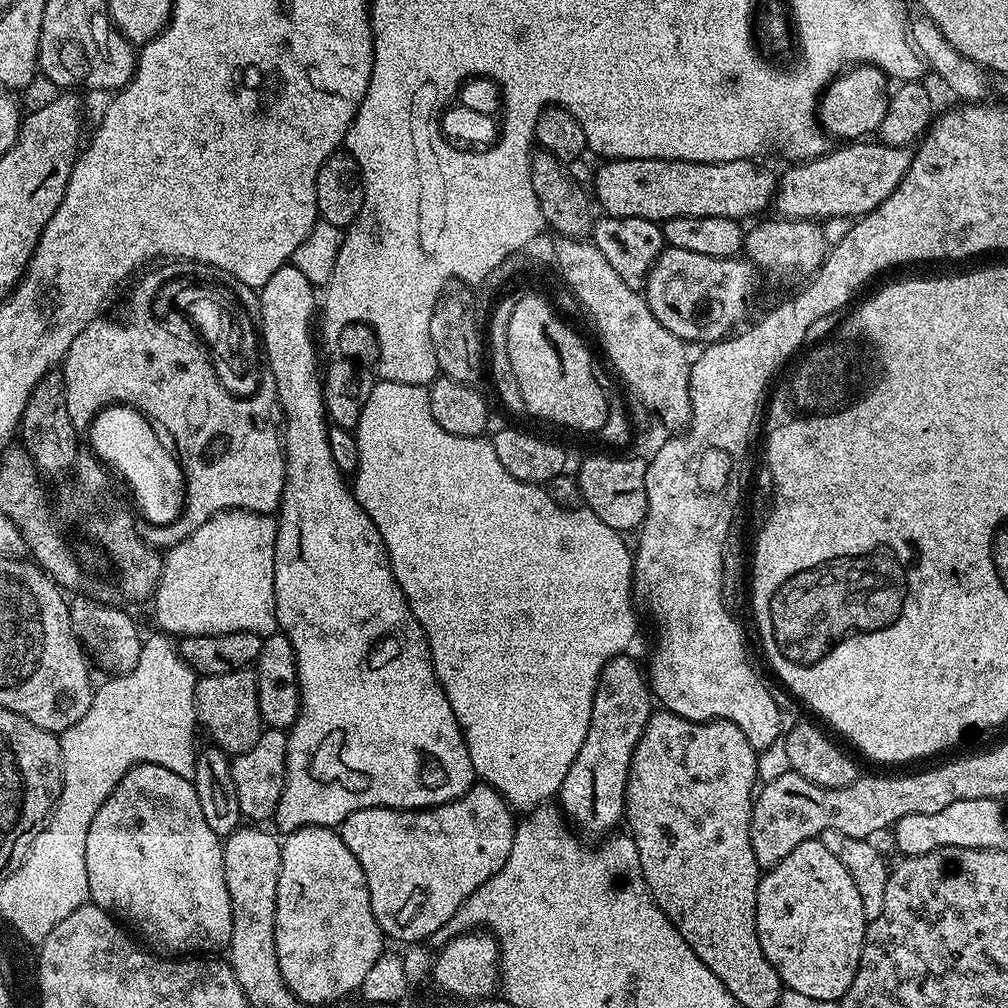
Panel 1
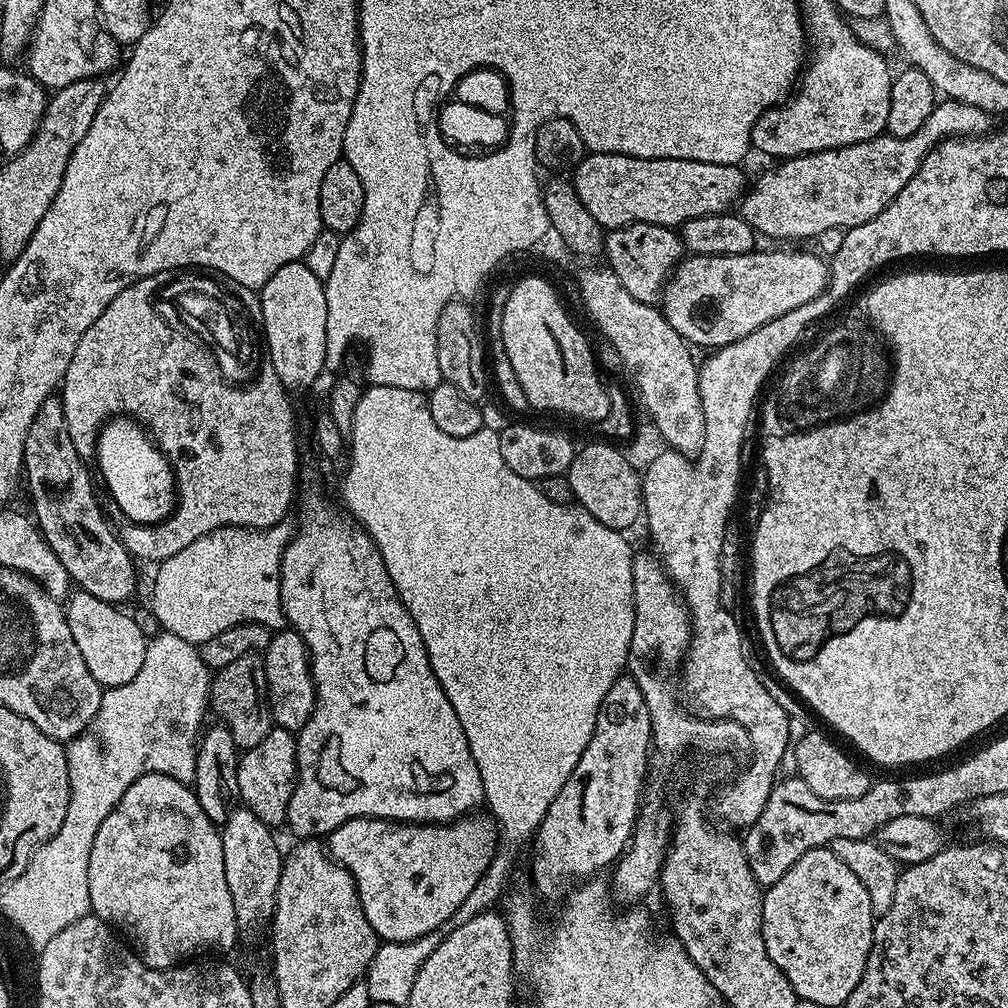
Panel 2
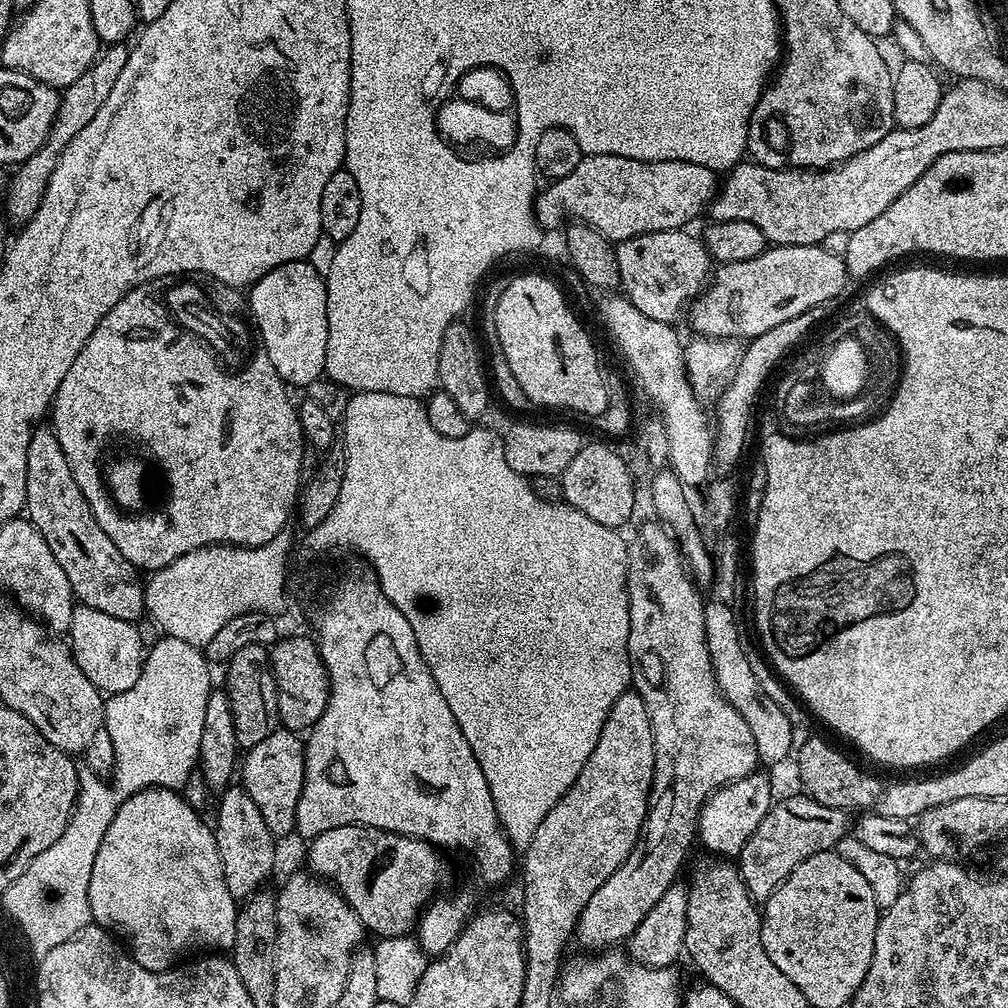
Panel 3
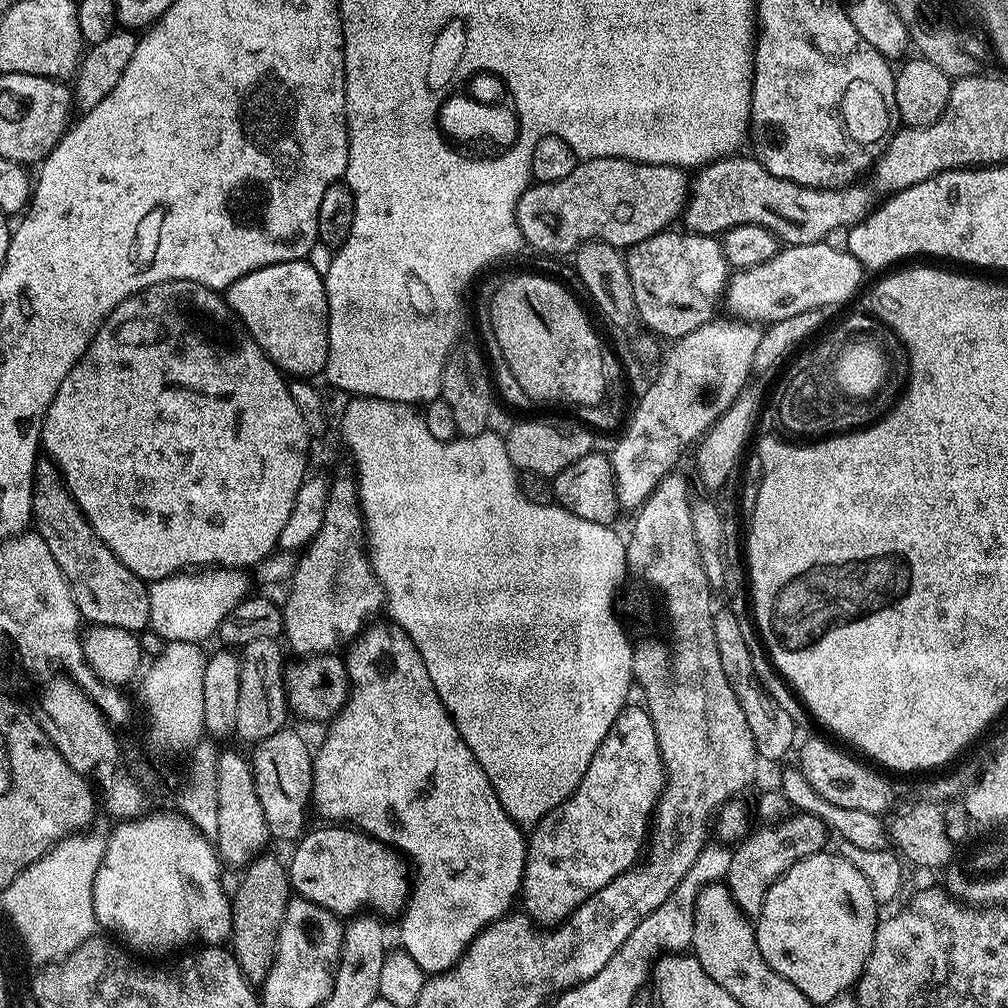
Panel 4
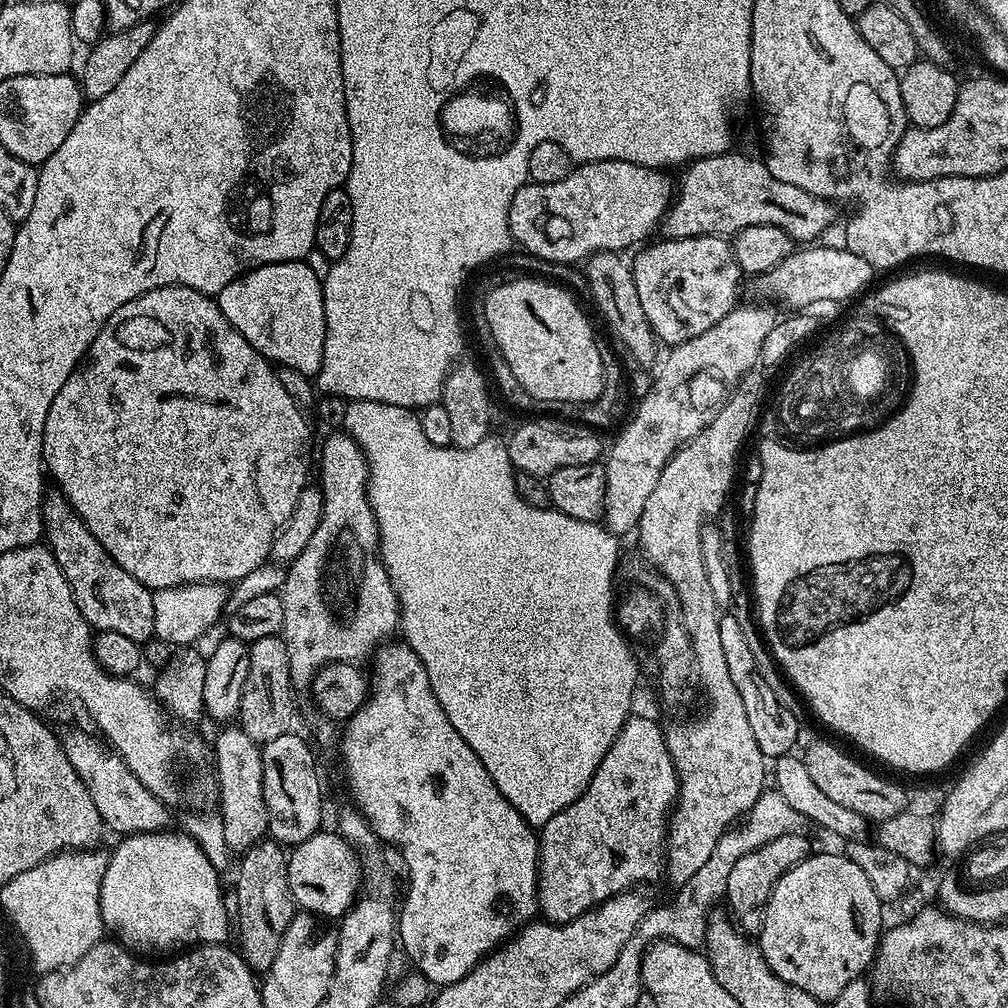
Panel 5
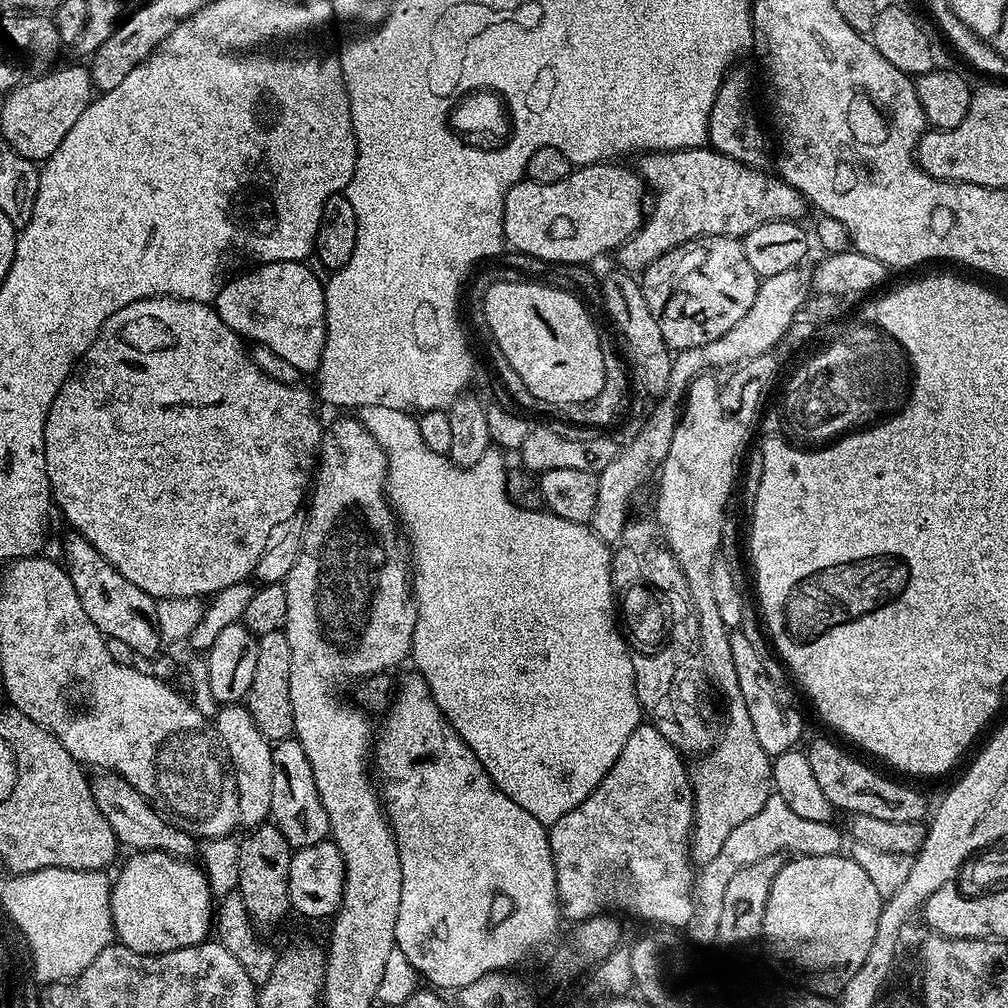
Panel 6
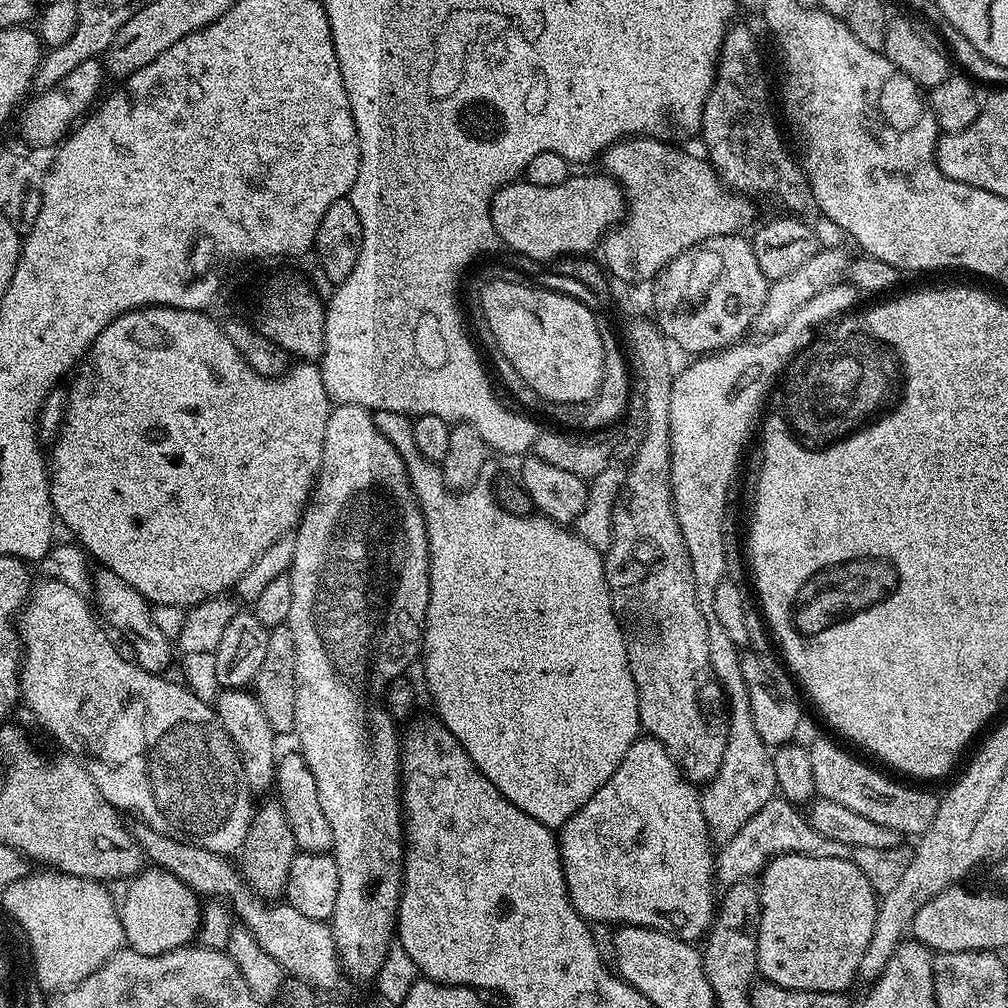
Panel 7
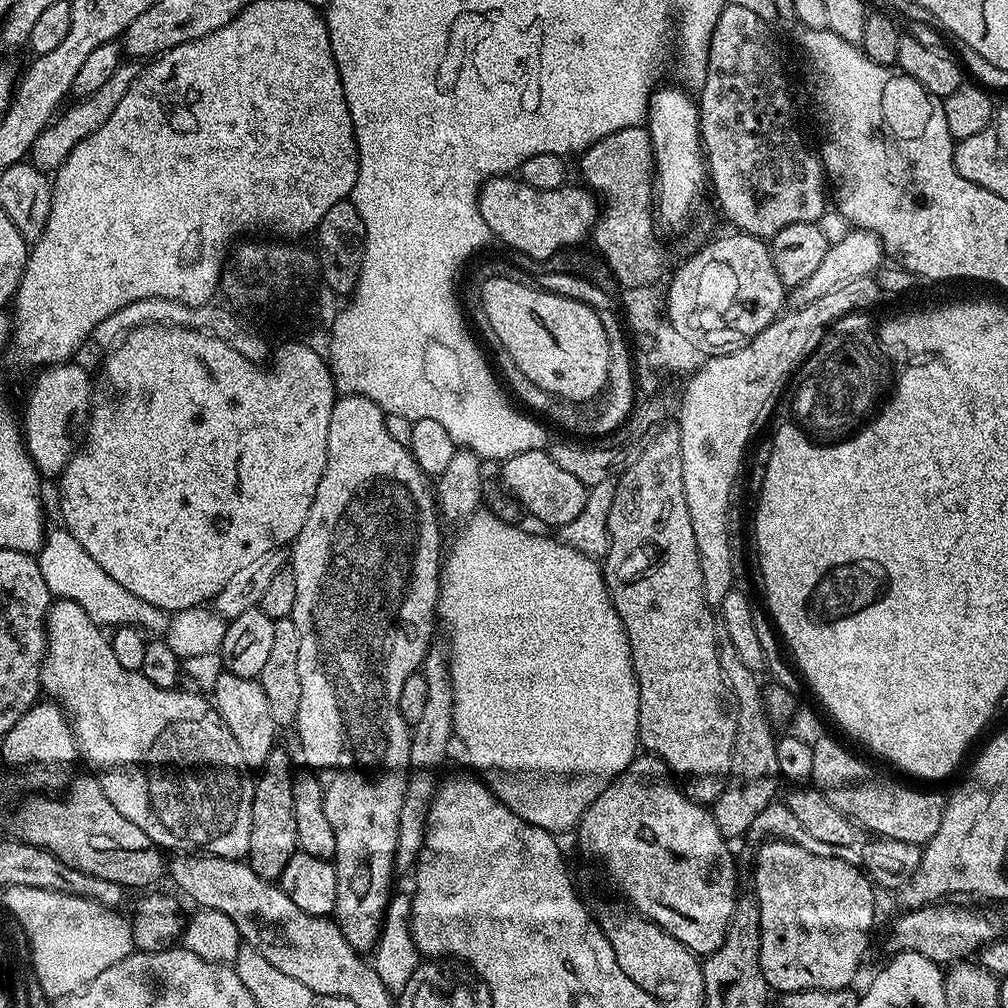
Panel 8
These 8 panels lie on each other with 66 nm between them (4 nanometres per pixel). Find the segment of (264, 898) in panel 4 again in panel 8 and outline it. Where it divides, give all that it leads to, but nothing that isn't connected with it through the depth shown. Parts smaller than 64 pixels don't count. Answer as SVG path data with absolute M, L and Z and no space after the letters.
M283 747L273 748L272 753L266 758L263 768L259 769L252 789L252 829L250 830L250 846L246 862L264 880L279 881L280 875L286 870L286 862L298 851L298 826L294 822L294 790L292 777L294 767L292 760L282 750Z

